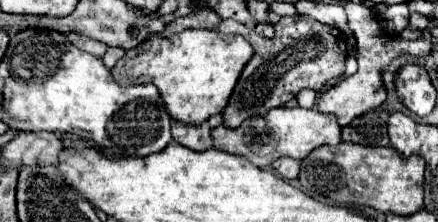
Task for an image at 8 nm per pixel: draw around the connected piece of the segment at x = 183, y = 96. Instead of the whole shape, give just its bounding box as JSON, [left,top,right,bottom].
[112,30,252,126]

